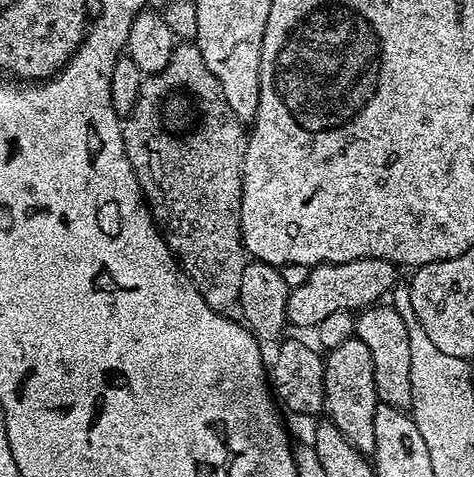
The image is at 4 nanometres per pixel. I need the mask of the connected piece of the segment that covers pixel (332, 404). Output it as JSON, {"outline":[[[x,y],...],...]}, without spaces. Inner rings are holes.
{"outline":[[[355,335],[344,343],[340,343],[340,347],[329,350],[325,354],[324,360],[326,362],[324,367],[324,395],[326,396],[324,409],[328,414],[328,419],[336,427],[340,427],[340,433],[344,435],[344,439],[348,439],[348,443],[352,443],[356,447],[356,451],[367,455],[373,454],[376,435],[372,431],[372,419],[376,415],[376,407],[380,402],[376,395],[376,383],[372,375],[372,354],[368,352],[368,347],[364,347],[360,338]]]}

